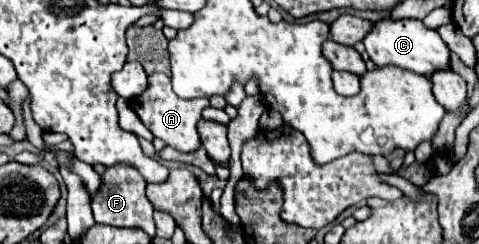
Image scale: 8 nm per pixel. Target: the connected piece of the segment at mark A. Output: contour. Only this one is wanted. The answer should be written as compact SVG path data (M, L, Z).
M154 72L148 76L148 88L134 98L134 102L130 100L128 106L134 106L134 112L138 114L138 118L142 120L142 124L160 140L164 140L168 146L180 150L180 152L194 152L200 148L200 136L196 130L198 120L202 118L202 110L206 106L210 106L208 98L194 98L194 100L182 100L174 94L172 90L172 82L170 76L162 74L162 72Z

